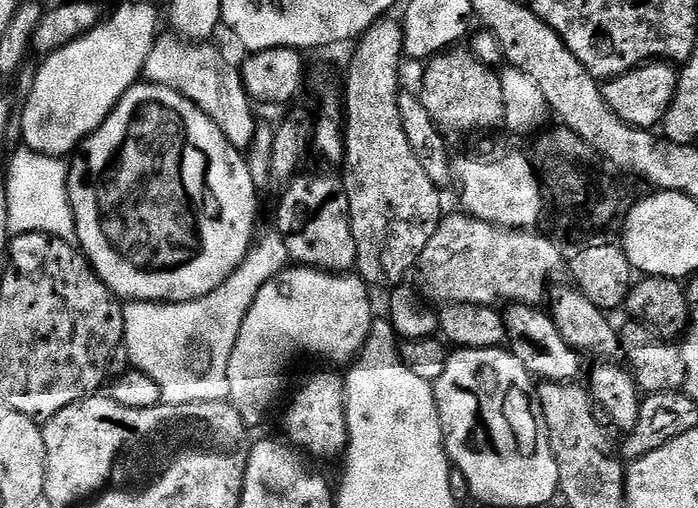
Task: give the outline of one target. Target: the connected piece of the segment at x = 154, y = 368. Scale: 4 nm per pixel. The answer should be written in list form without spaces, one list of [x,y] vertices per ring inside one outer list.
[[[269,230],[253,243],[243,262],[210,294],[181,304],[128,302],[124,310],[124,339],[129,365],[158,382],[165,404],[197,404],[227,401],[230,394],[228,367],[242,318],[254,306],[258,290],[289,267],[286,242],[280,233]]]

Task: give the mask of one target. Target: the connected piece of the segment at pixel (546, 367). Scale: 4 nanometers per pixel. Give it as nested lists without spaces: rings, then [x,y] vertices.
[[[512,302],[503,309],[503,314],[508,331],[507,347],[533,377],[554,384],[566,384],[579,377],[576,375],[580,372],[581,353],[575,352],[566,342],[566,338],[558,334],[558,326],[543,307]]]

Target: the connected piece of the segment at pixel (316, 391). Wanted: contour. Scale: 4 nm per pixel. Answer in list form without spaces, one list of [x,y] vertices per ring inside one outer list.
[[[339,371],[316,372],[296,393],[284,412],[284,432],[287,443],[293,448],[317,456],[320,460],[343,457],[348,447],[348,419],[346,418],[346,397],[344,376]]]

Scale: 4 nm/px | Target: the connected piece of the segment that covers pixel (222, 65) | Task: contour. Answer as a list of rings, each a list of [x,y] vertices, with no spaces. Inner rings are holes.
[[[179,34],[172,36],[157,35],[154,46],[150,50],[150,58],[146,58],[143,79],[150,84],[161,84],[194,102],[198,110],[205,112],[222,130],[222,134],[235,148],[248,150],[254,142],[258,125],[257,109],[253,100],[248,97],[244,83],[240,77],[240,69],[231,64],[212,42],[193,42],[185,40]]]

